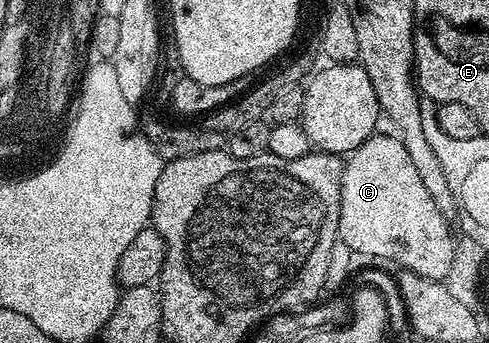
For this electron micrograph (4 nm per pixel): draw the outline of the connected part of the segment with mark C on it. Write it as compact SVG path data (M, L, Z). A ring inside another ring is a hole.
M375 133L359 145L355 151L350 152L348 158L345 160L342 168L342 184L340 185L340 225L338 226L338 237L348 245L348 248L355 251L360 257L371 255L374 259L391 259L394 263L399 263L398 267L403 271L411 271L419 274L420 277L426 279L434 279L445 281L449 275L449 269L452 267L454 251L456 242L455 236L452 234L449 225L446 223L444 217L440 215L436 204L432 201L432 196L428 190L424 189L424 184L420 181L420 176L416 173L416 168L412 165L412 160L408 157L408 152L402 144L401 138L390 135L382 135L383 133Z

